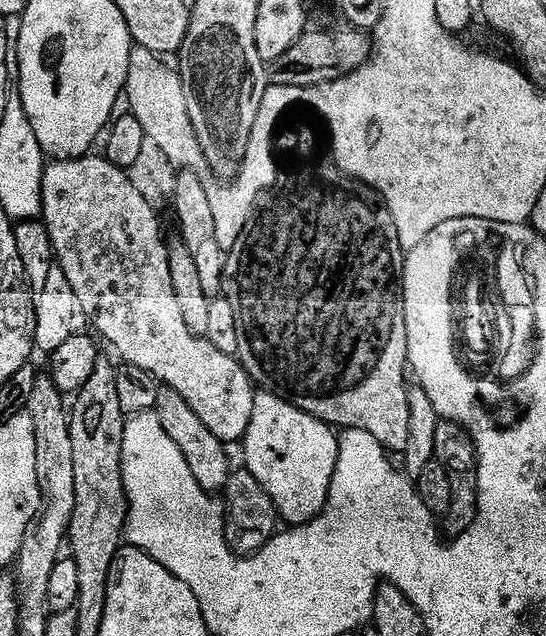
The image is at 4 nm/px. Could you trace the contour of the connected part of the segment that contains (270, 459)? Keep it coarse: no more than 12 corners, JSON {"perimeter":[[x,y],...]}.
{"perimeter":[[259,390],[241,447],[288,525],[323,511],[334,427]]}

